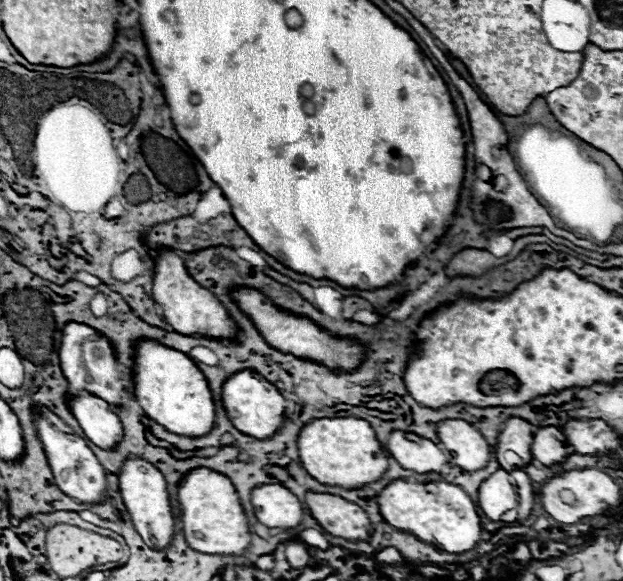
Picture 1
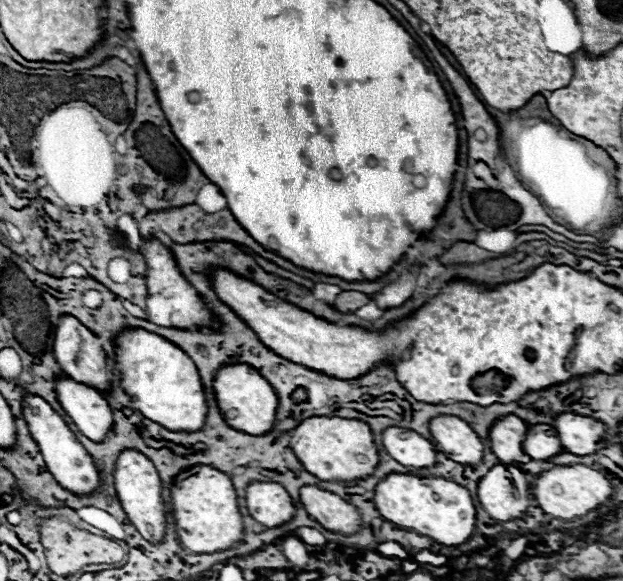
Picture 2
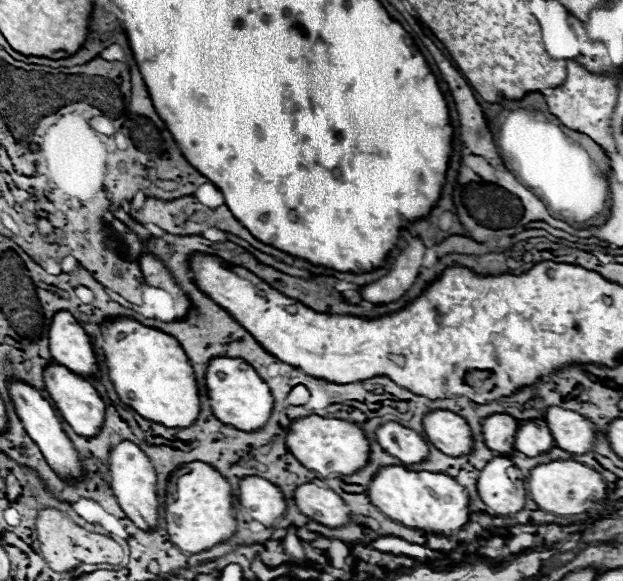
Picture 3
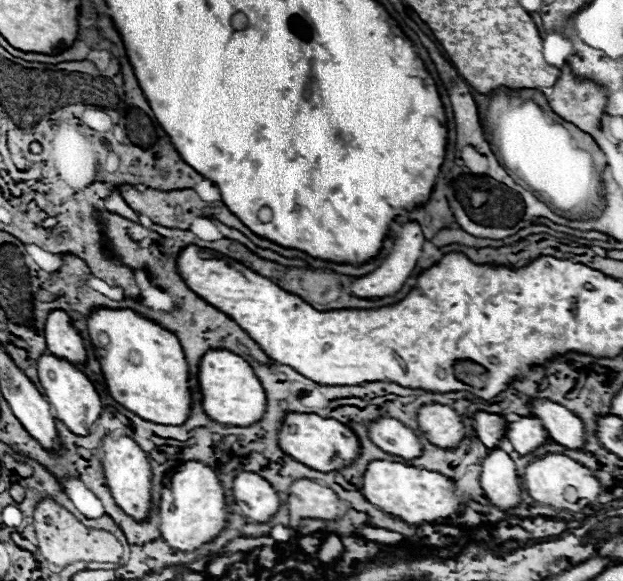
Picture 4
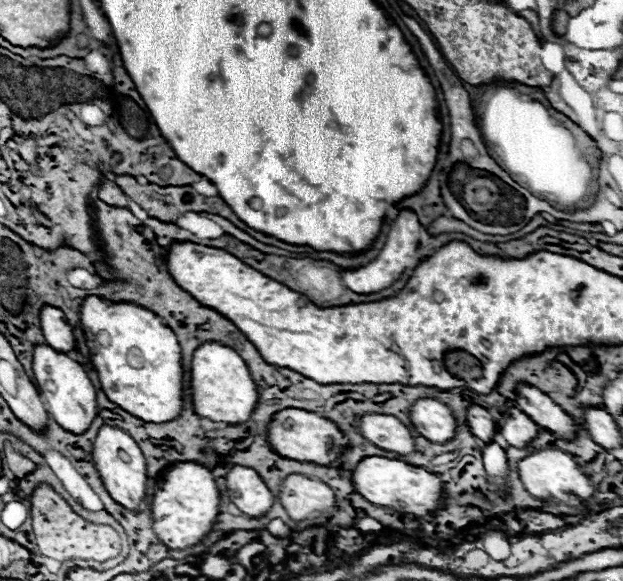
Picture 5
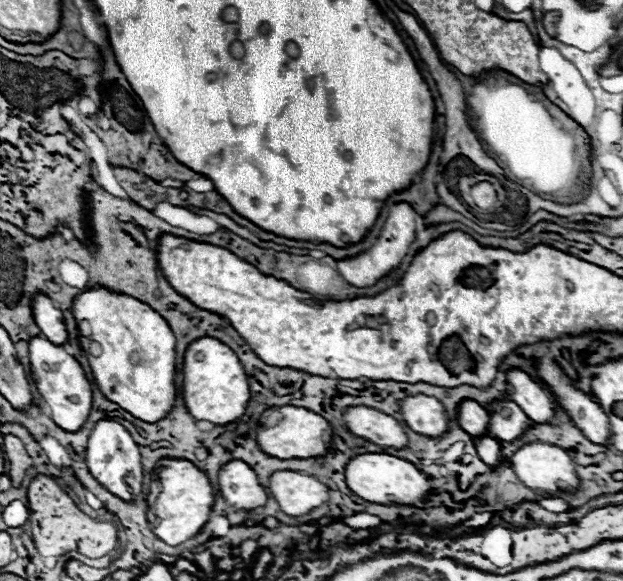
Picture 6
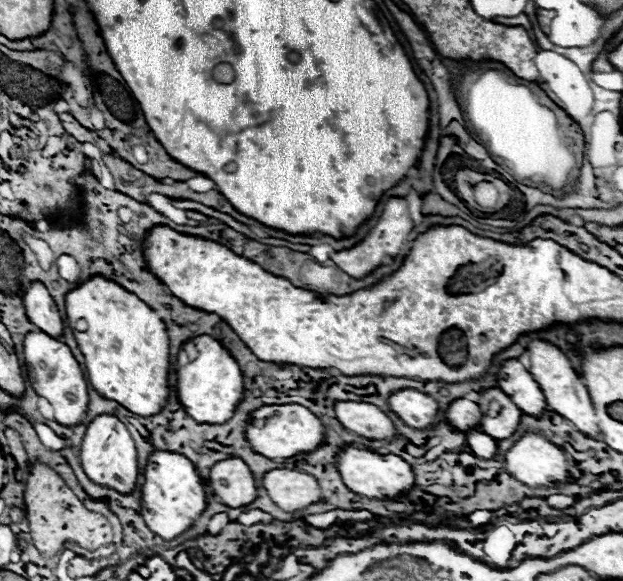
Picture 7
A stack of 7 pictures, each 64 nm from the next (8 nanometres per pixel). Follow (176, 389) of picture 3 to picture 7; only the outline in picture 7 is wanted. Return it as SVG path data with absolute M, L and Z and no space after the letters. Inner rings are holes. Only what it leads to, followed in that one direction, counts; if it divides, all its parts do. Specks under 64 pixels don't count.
M100 276L82 282L66 296L66 314L86 358L88 380L94 390L108 400L120 402L132 414L156 416L170 398L170 336L162 318L140 298ZM78 320L86 320L86 332L76 330Z

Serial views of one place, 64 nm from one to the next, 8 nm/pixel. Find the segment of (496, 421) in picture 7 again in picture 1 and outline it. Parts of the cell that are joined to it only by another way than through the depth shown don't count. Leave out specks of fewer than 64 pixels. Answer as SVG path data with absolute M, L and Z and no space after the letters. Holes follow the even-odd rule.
M554 426L536 430L534 442L532 442L532 458L552 468L552 466L564 464L570 454L572 454L572 446L566 442L560 430L556 430Z

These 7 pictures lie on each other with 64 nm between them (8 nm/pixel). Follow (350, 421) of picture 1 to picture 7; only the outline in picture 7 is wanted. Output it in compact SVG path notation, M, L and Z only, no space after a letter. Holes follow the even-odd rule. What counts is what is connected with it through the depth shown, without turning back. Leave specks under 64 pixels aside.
M272 404L256 410L246 428L252 448L266 458L292 458L296 454L310 454L320 448L324 440L322 420L300 404Z

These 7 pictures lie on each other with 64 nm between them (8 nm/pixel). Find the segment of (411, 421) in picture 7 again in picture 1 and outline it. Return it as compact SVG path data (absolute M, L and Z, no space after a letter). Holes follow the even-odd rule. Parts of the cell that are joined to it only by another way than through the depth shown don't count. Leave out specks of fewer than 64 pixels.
M444 420L440 422L438 426L438 438L440 438L440 444L446 452L450 452L452 456L452 462L456 466L460 466L462 470L468 470L468 472L476 472L476 470L482 470L486 468L488 460L490 460L490 446L488 442L484 440L484 436L468 422L464 420Z

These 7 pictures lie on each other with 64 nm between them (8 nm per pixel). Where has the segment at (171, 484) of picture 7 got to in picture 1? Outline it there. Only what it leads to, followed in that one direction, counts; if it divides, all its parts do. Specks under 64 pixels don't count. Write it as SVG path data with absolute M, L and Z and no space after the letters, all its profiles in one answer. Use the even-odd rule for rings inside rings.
M198 468L186 474L178 486L178 502L182 504L182 526L186 542L204 554L240 556L250 548L250 528L240 498L224 474Z

